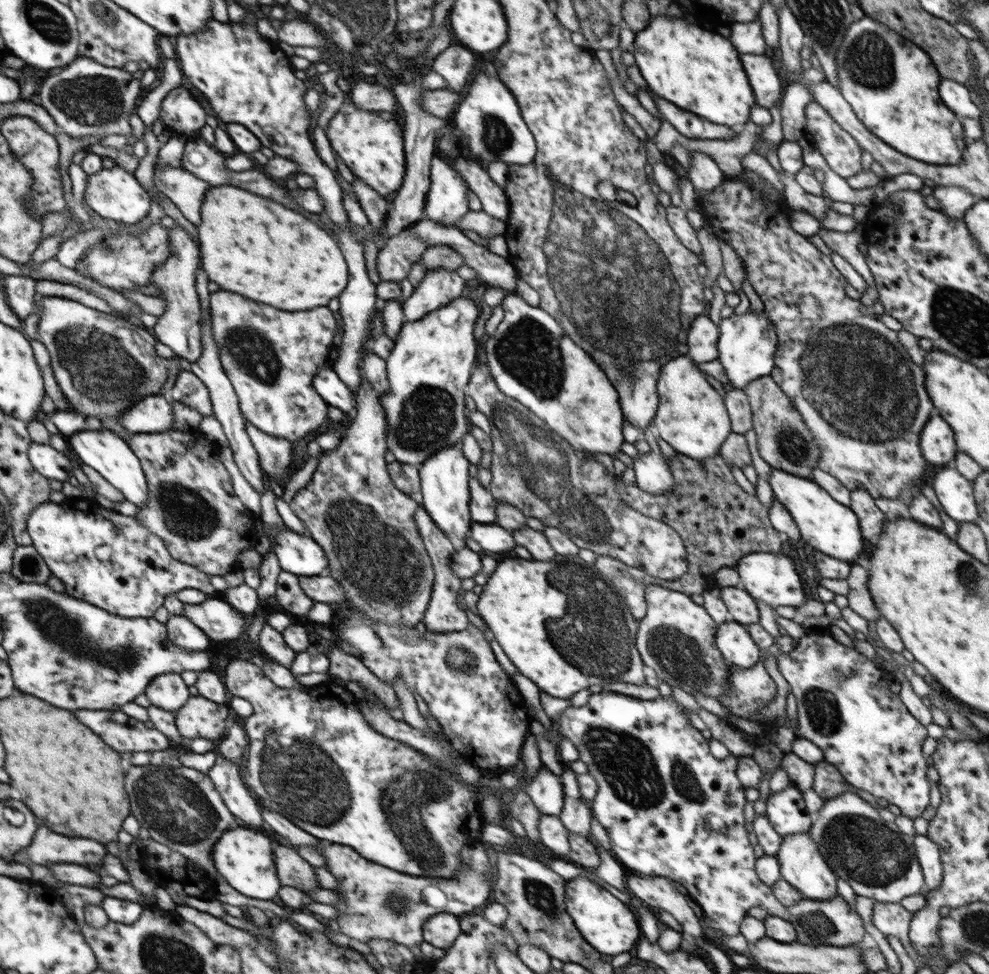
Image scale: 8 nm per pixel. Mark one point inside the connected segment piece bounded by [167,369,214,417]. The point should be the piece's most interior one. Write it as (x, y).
(188, 389)

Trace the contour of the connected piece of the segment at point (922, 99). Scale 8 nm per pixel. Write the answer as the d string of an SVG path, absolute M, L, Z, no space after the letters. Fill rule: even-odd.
M864 16L848 27L837 48L835 61L838 89L870 133L897 152L926 164L958 165L962 162L966 146L961 119L941 99L939 84L942 77L927 52L885 24Z

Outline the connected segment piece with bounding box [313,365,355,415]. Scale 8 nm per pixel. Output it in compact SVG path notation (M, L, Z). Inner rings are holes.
M331 365L323 366L317 372L313 385L328 405L340 409L346 415L355 411L355 394L340 380Z

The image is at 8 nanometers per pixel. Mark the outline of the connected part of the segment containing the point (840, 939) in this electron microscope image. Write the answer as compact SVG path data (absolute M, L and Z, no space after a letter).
M836 895L828 900L810 900L804 898L794 906L786 906L791 912L793 927L800 943L822 945L848 946L858 944L864 938L867 930L862 917L856 909L852 909L842 896Z

